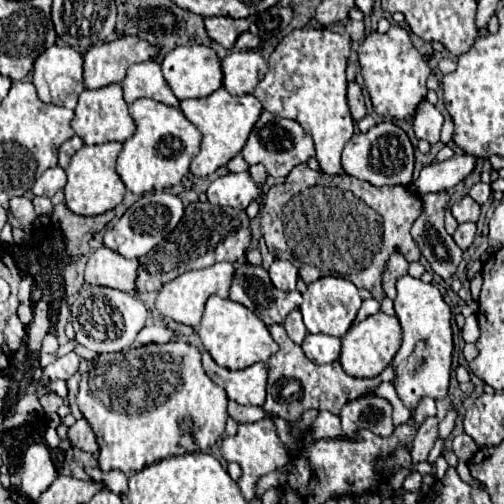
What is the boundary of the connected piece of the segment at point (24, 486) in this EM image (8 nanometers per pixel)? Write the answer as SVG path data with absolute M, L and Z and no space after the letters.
M31 444L25 452L20 468L21 486L20 493L37 500L41 492L45 492L51 482L57 478L57 470L51 462L51 454L45 444Z

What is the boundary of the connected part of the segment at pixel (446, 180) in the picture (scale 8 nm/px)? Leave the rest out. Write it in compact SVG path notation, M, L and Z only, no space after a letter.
M469 154L453 156L445 162L435 162L435 164L423 166L419 178L413 184L417 186L417 190L421 194L427 194L427 192L437 194L437 192L449 190L455 184L459 184L473 168L475 168L473 156L469 156Z

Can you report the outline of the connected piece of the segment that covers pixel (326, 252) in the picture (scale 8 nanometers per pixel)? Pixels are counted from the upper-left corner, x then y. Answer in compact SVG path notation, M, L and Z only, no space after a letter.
M299 164L283 184L269 188L259 218L269 252L277 256L279 248L283 248L281 252L285 256L289 254L299 264L305 262L311 266L315 266L315 254L319 252L319 270L323 276L347 278L357 288L367 288L373 298L381 302L385 298L381 274L389 254L397 248L409 262L421 258L409 234L421 210L421 198L405 186L377 188L347 174L327 176L323 172L313 172L307 164Z

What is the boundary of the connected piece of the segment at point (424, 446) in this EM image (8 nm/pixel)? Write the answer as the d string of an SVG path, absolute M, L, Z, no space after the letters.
M427 418L421 424L419 434L415 436L415 440L411 444L411 458L413 458L415 464L427 460L427 454L429 454L429 450L433 448L433 444L437 440L437 424L439 424L437 418Z

